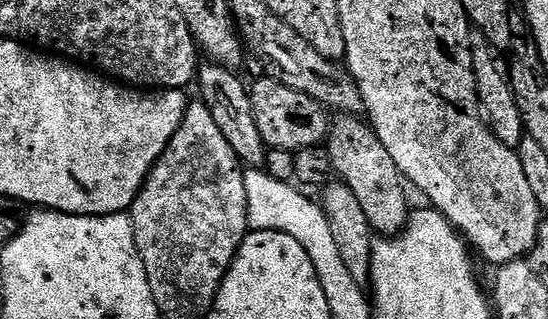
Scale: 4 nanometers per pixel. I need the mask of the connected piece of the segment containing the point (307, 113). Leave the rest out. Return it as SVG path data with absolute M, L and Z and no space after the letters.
M263 77L256 84L251 84L254 125L262 133L262 141L269 149L286 149L293 153L323 144L330 130L329 112L314 97L282 85L280 79Z

